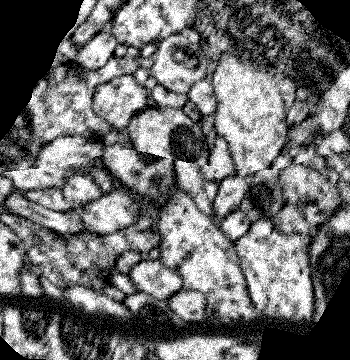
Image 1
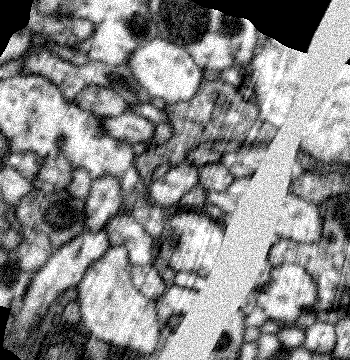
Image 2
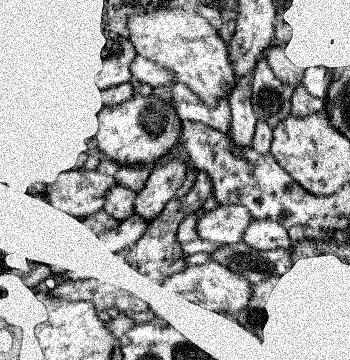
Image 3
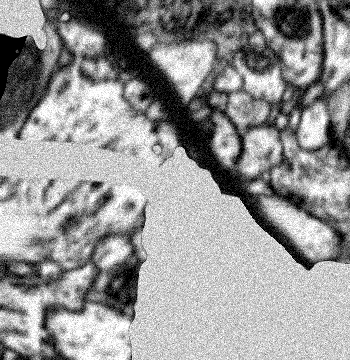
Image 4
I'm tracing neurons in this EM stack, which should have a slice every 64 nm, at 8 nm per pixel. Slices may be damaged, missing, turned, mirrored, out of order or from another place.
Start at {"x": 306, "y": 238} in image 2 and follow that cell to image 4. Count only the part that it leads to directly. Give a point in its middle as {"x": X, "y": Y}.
{"x": 310, "y": 239}

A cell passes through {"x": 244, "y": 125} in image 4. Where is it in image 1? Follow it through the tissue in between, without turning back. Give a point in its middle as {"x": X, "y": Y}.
{"x": 163, "y": 97}

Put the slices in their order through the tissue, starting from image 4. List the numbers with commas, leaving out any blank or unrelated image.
4, 1, 3, 2

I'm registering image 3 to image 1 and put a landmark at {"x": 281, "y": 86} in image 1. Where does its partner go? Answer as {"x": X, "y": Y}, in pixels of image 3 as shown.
{"x": 200, "y": 16}

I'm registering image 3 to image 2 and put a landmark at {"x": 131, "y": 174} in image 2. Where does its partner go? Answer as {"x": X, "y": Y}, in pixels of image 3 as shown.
{"x": 220, "y": 171}

